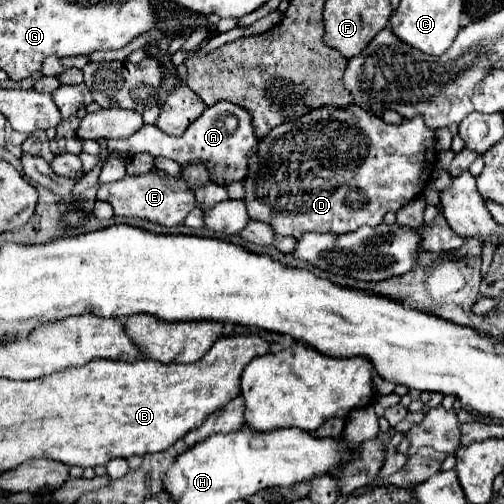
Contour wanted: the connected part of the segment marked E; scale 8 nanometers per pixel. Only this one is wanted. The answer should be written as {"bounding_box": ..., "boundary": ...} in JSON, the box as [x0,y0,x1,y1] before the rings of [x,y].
{"bounding_box":[98,164,210,226],"boundary":[[[186,164],[182,166],[182,178],[174,178],[166,172],[160,172],[152,168],[146,174],[140,176],[124,176],[122,180],[100,184],[98,188],[98,200],[106,200],[112,204],[116,216],[130,216],[130,218],[144,218],[158,222],[162,226],[178,226],[184,222],[190,210],[194,210],[196,204],[196,188],[202,188],[210,182],[208,164]]]}

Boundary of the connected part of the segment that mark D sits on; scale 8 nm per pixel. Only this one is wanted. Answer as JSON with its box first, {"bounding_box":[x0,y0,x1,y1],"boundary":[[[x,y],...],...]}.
{"bounding_box":[244,106,434,238],"boundary":[[[322,106],[300,120],[276,126],[260,140],[256,154],[248,162],[244,202],[252,220],[270,224],[280,236],[298,238],[306,232],[346,234],[364,224],[380,224],[388,210],[398,212],[408,200],[420,196],[434,166],[434,130],[426,128],[420,116],[394,126],[358,106]]]}

